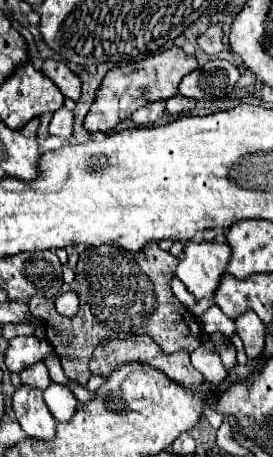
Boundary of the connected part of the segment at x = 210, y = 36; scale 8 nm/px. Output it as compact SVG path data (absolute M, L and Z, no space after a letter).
M209 26L205 34L199 36L199 46L209 56L217 56L223 50L223 30L219 26Z

